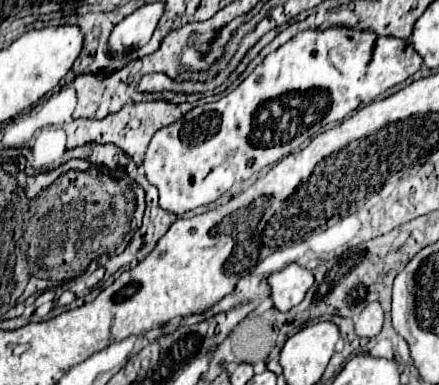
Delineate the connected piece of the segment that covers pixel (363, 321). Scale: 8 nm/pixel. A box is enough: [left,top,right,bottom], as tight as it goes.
[355,302,383,338]

